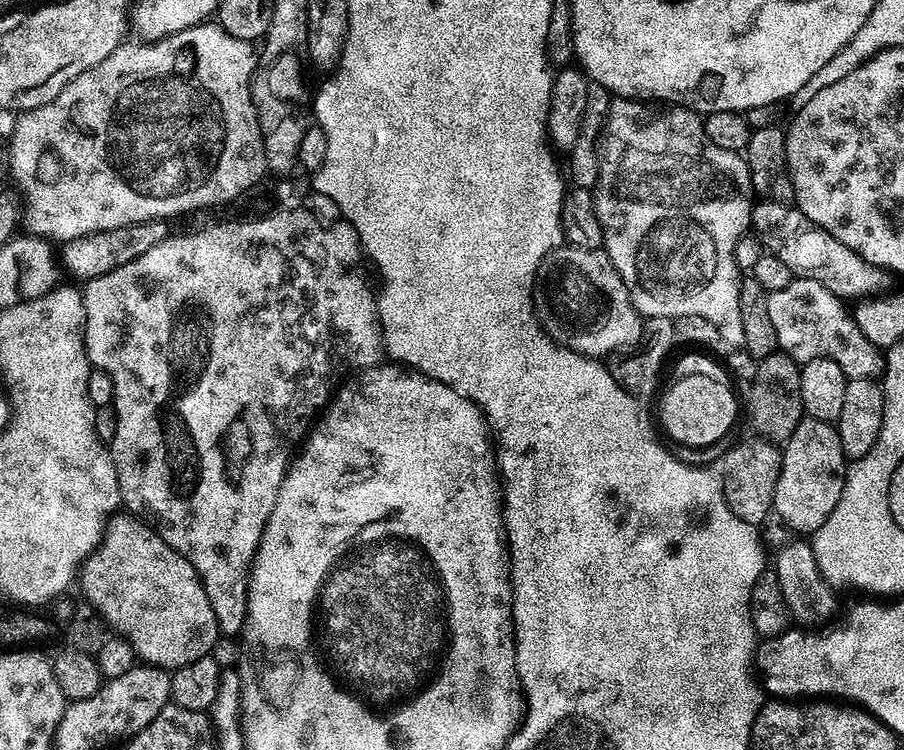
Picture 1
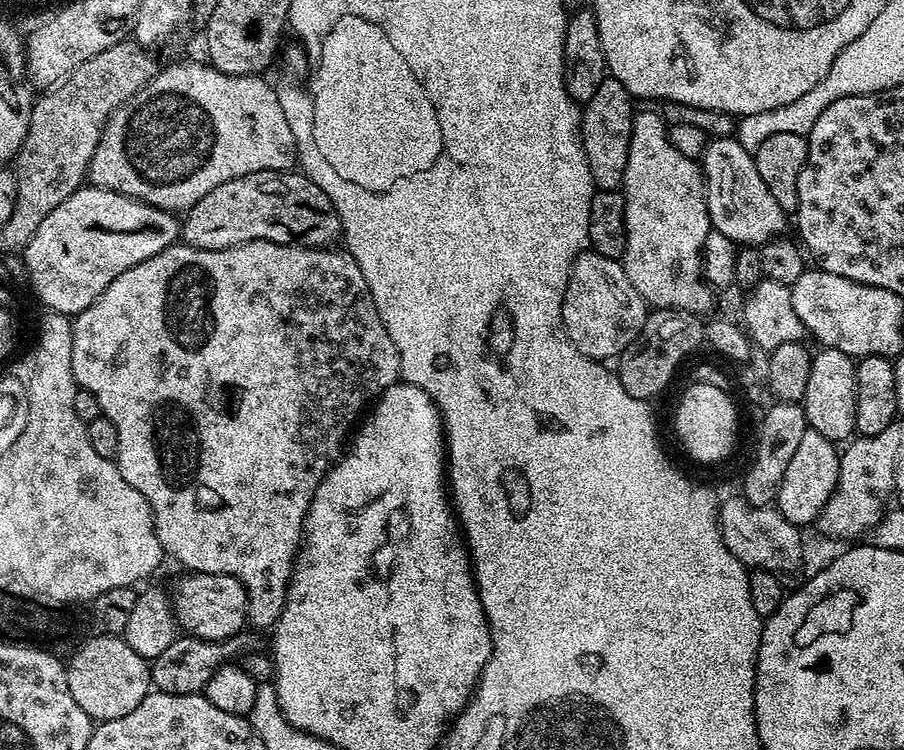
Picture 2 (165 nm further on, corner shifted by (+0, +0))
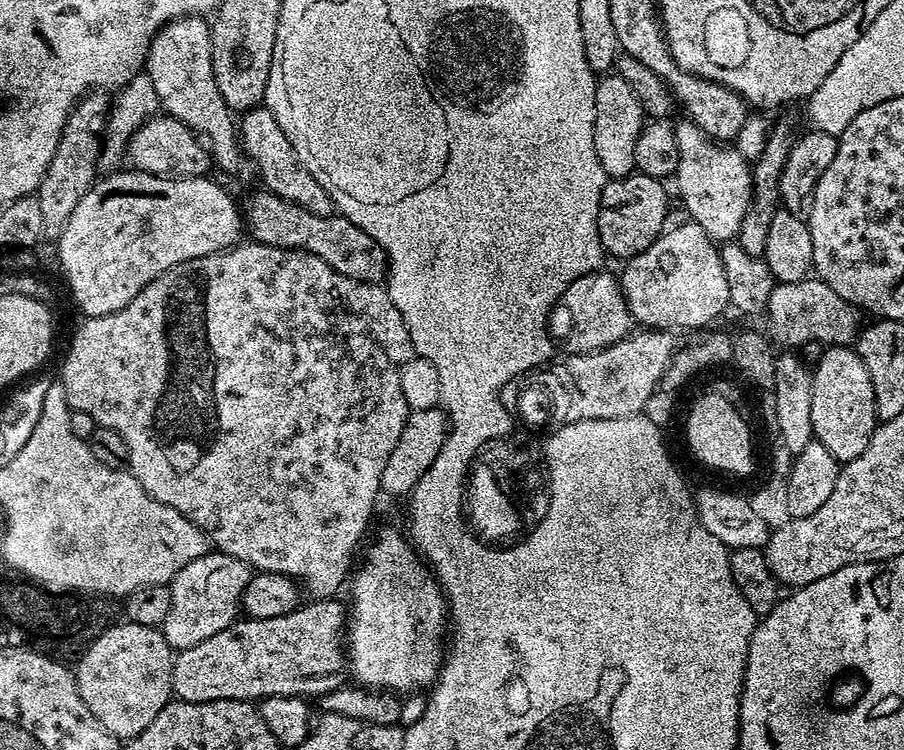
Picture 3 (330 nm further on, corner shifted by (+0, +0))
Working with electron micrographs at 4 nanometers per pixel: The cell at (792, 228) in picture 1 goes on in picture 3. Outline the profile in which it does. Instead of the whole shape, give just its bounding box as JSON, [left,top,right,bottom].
[674,119,752,242]

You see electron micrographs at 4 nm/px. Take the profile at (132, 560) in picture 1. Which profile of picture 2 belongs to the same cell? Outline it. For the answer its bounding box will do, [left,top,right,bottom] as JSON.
[174,572,248,642]

